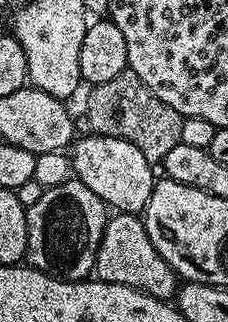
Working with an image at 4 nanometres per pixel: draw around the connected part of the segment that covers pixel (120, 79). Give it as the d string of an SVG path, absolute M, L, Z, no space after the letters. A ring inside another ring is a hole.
M129 70L117 74L109 82L101 82L90 89L87 96L87 124L97 136L121 138L125 142L133 142L141 154L152 162L162 162L165 154L180 144L183 117L173 106L161 102L137 74Z

